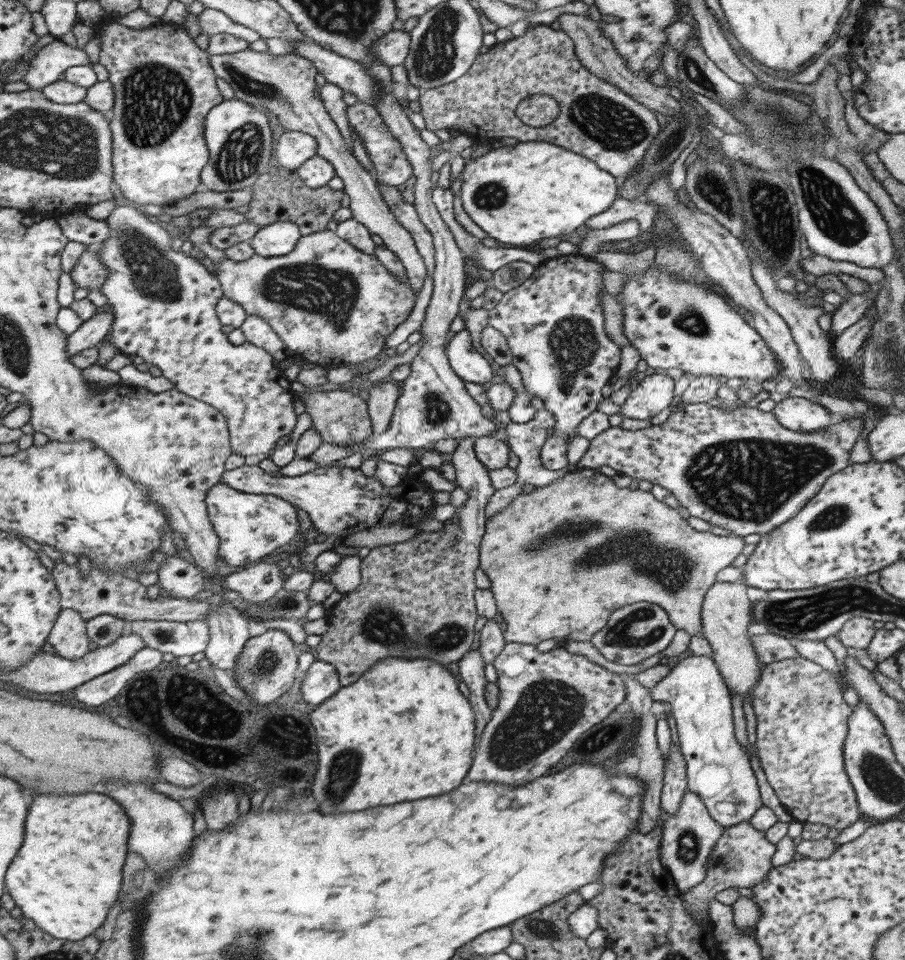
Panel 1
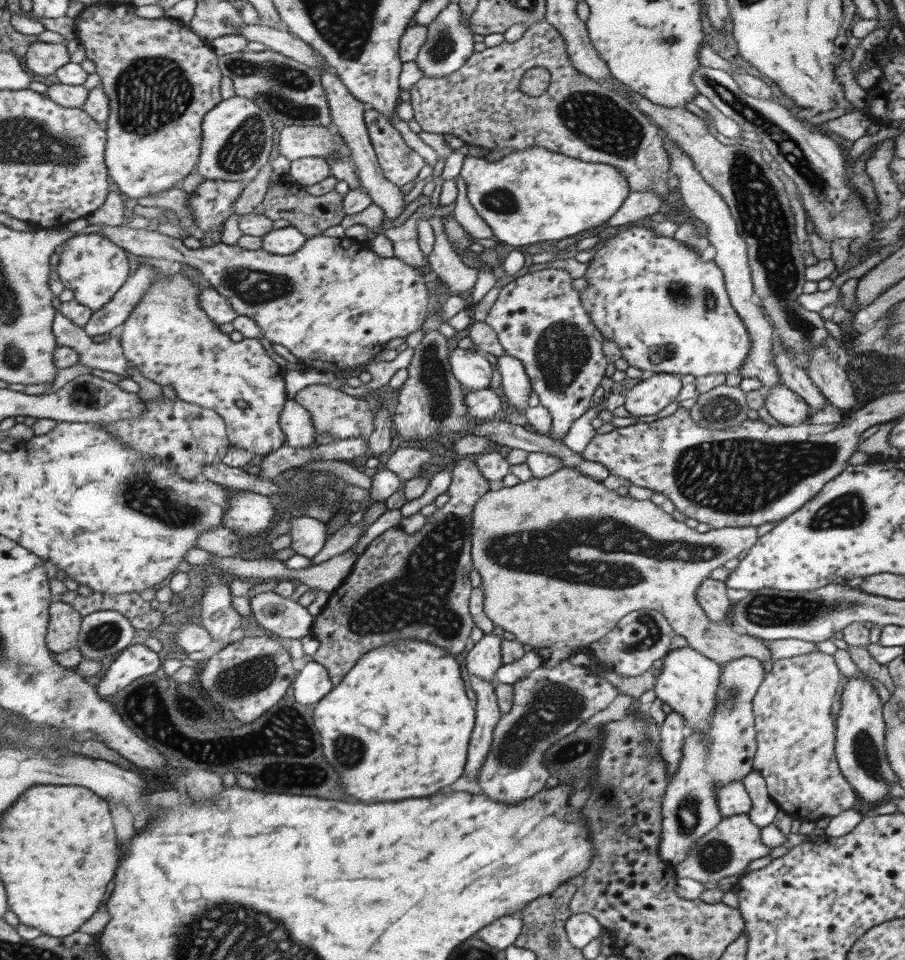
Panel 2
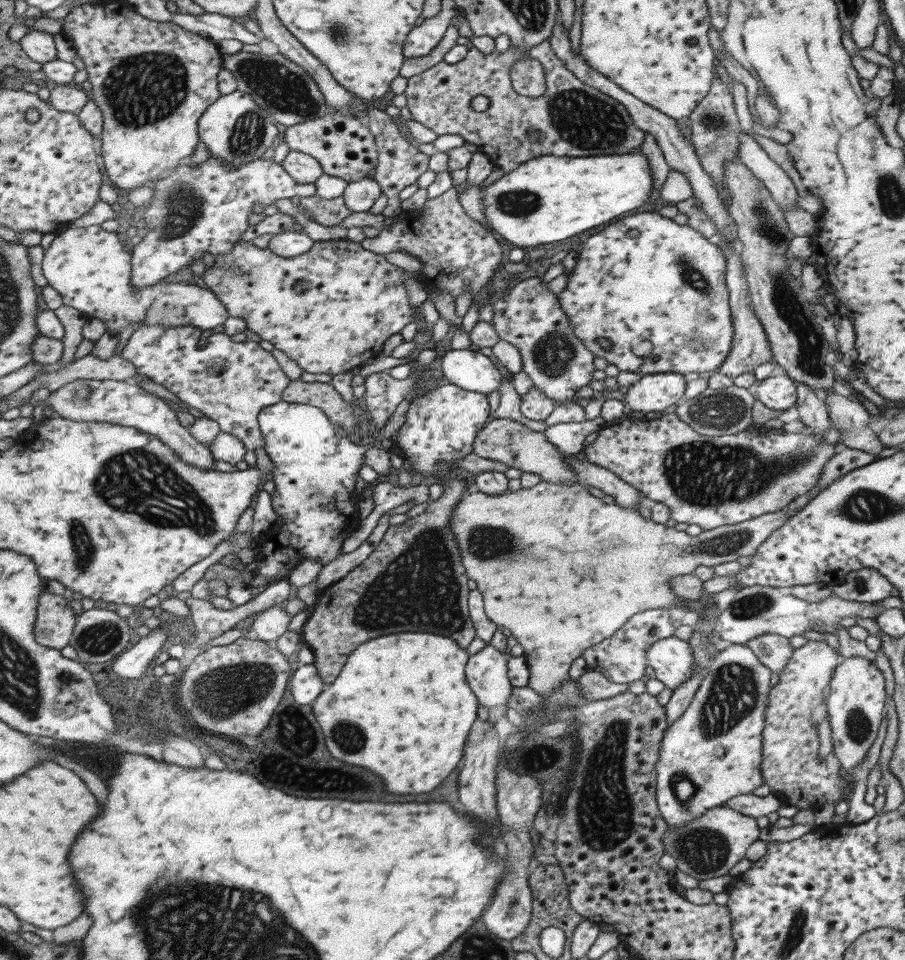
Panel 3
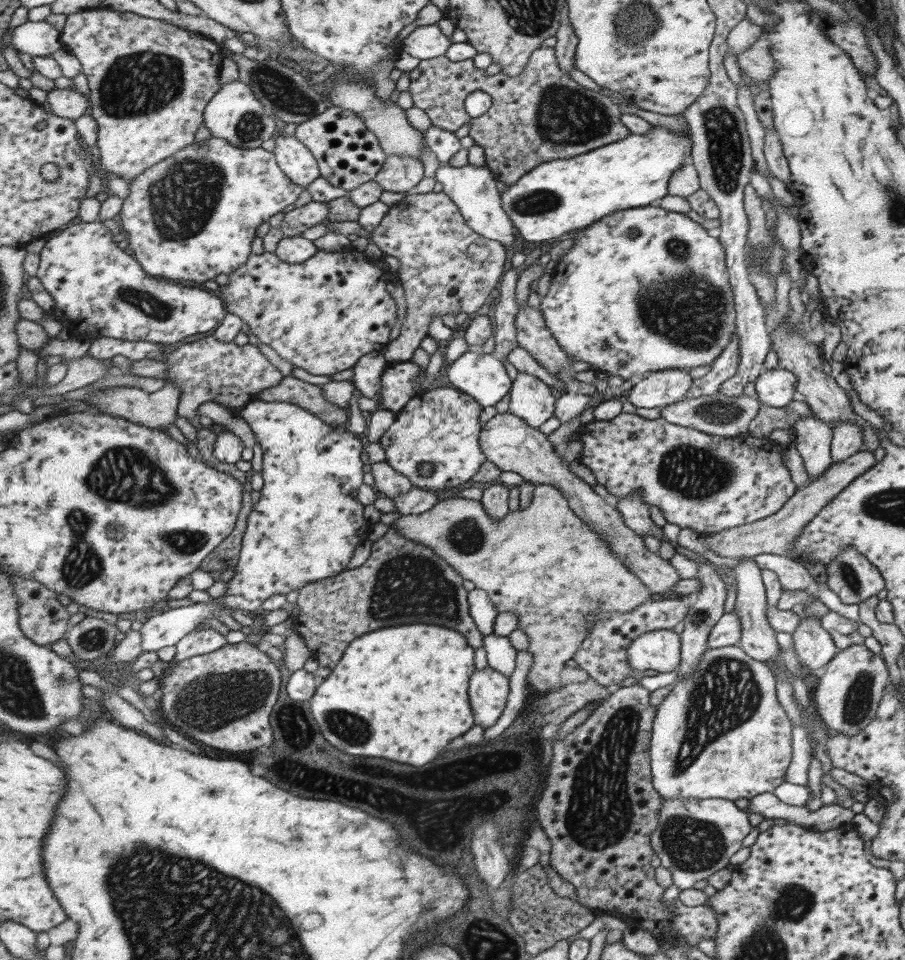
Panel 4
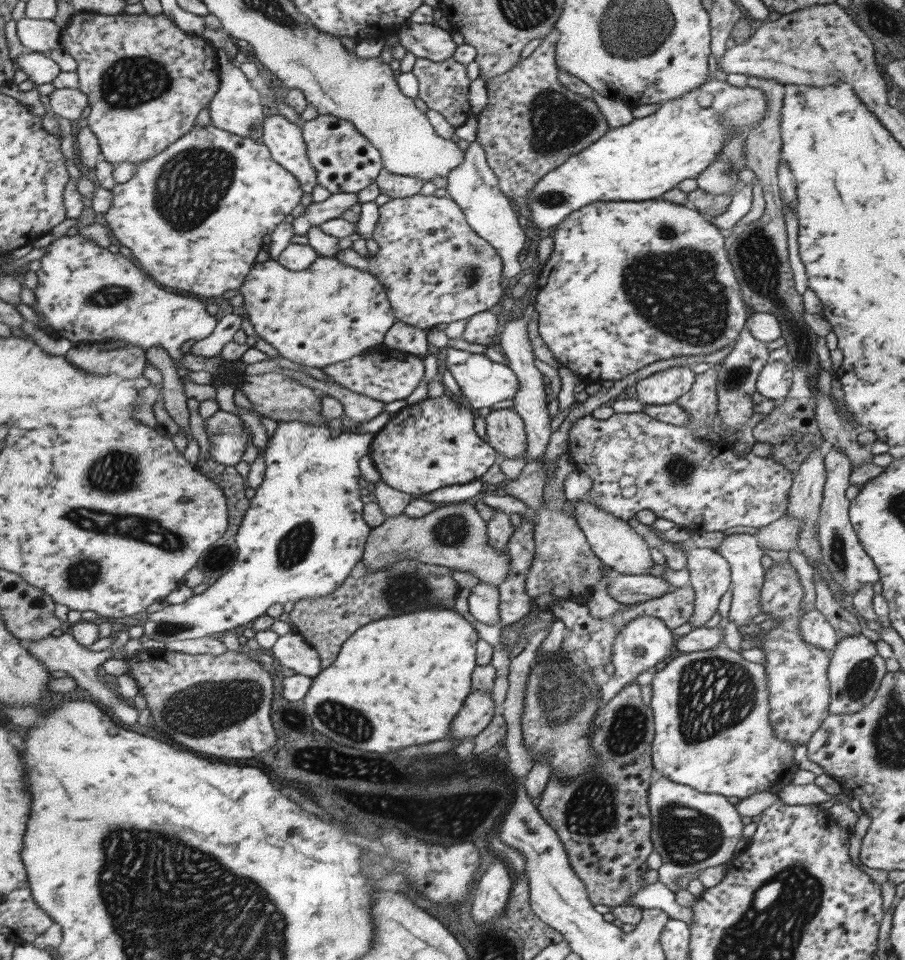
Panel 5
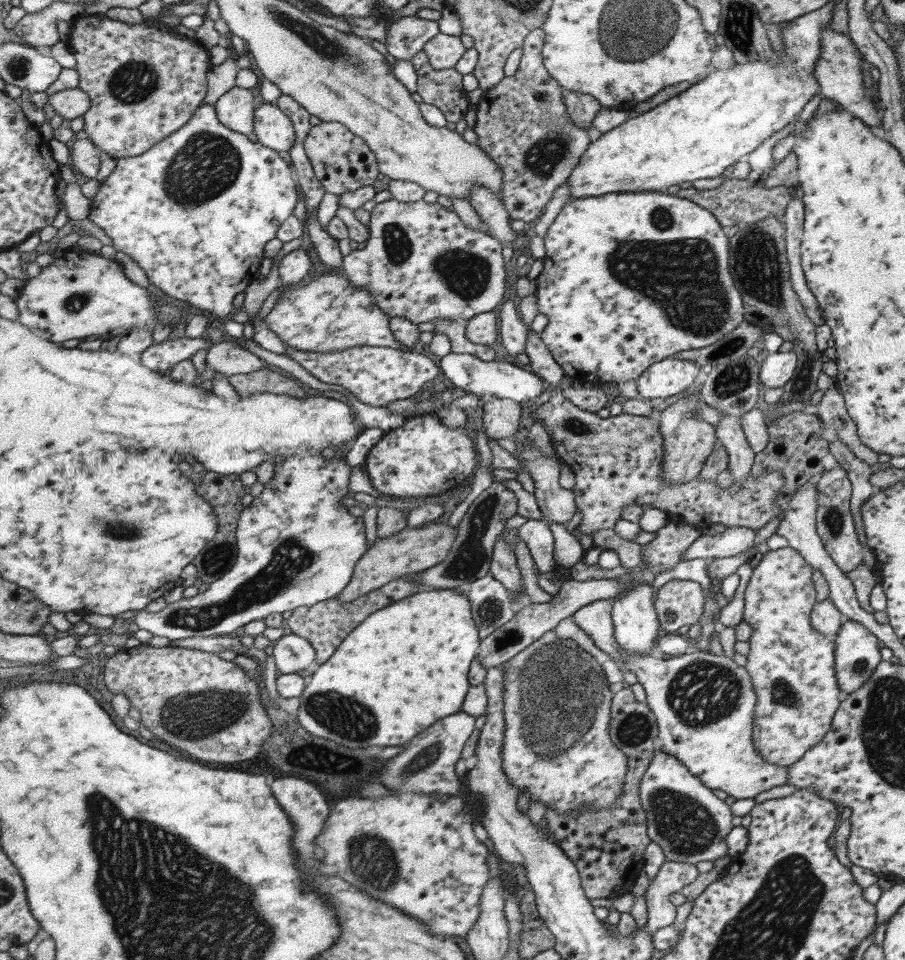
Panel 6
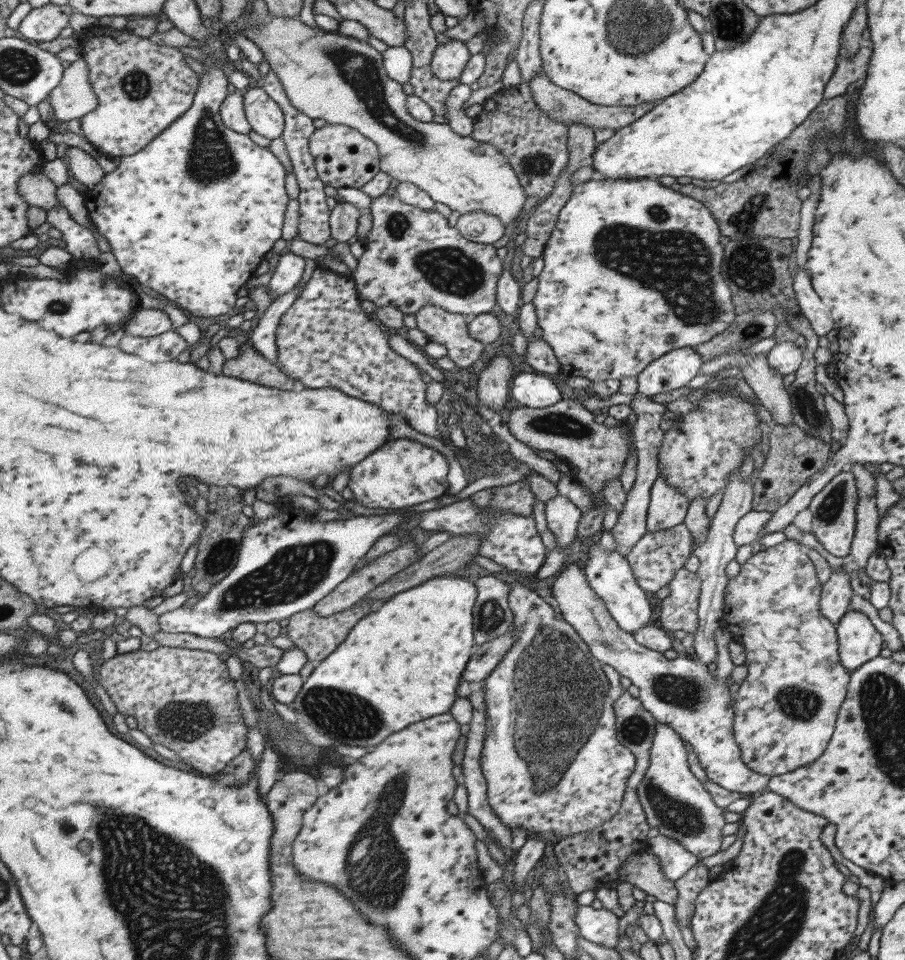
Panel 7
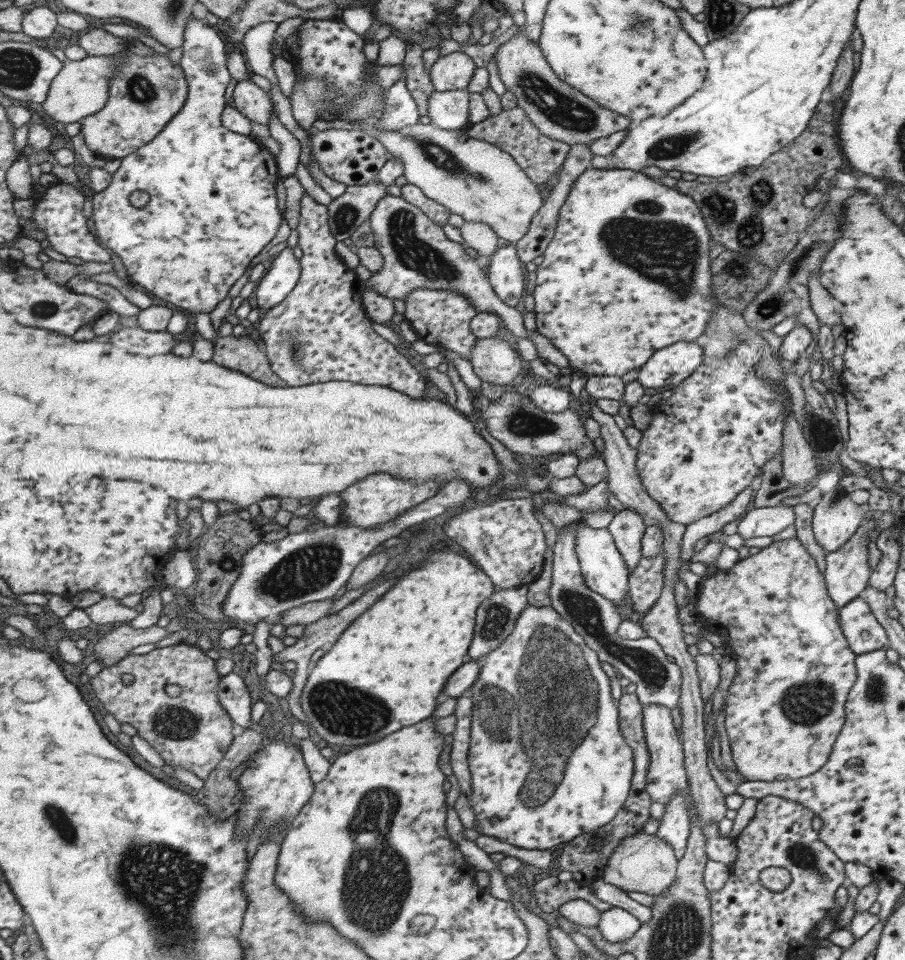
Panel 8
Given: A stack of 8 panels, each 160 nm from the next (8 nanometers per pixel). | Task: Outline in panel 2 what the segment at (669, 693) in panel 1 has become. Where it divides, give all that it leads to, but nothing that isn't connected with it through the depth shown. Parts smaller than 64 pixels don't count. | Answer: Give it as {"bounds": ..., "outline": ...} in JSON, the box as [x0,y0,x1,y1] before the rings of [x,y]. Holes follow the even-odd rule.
{"bounds":[652,646,752,816],"outline":[[[689,646],[669,649],[662,658],[652,686],[654,695],[668,704],[673,712],[681,714],[685,728],[689,728],[690,733],[703,736],[709,730],[709,720],[715,710],[714,694],[719,682],[720,665]],[[731,781],[727,785],[715,785],[717,808],[721,816],[745,814],[750,811],[752,802],[743,787],[742,781]]]}

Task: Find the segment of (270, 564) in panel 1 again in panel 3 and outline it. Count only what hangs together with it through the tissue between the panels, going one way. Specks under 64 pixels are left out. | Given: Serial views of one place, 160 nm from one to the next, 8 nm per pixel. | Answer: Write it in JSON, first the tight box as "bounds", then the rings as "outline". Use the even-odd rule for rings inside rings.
{"bounds":[251,604,291,644],"outline":[[[283,604],[272,606],[257,615],[257,618],[251,624],[251,628],[257,639],[272,644],[289,630],[291,617],[284,609]]]}

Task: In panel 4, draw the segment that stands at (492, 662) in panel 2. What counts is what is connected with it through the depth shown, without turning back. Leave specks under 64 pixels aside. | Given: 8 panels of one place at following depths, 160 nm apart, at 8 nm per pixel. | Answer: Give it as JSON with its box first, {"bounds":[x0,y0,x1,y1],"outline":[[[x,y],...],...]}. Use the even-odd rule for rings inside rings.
{"bounds":[469,666,508,727],"outline":[[[486,666],[476,668],[469,682],[469,703],[474,712],[475,725],[491,727],[505,706],[508,677]]]}

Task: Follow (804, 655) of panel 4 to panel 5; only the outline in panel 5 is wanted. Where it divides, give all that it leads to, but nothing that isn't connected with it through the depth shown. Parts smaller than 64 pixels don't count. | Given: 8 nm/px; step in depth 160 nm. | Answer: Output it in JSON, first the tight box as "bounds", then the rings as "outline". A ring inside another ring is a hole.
{"bounds":[799,608,839,652],"outline":[[[815,608],[802,614],[799,619],[799,630],[806,643],[827,652],[833,650],[839,639],[828,620]]]}

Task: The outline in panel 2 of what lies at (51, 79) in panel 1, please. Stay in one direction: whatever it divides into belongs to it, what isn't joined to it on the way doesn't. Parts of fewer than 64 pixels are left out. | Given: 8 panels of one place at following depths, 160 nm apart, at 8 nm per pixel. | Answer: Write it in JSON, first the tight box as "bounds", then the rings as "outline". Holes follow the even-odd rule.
{"bounds":[26,41,71,81],"outline":[[[36,41],[28,48],[26,66],[35,74],[36,79],[44,81],[45,76],[51,76],[65,64],[71,62],[71,54],[66,43],[53,44]]]}

